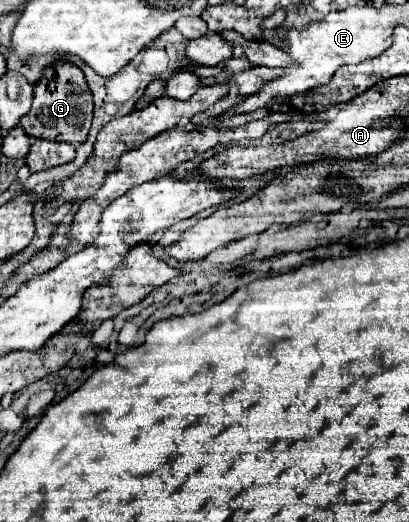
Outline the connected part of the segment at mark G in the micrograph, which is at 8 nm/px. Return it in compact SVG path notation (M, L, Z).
M59 60L43 72L43 78L35 84L35 98L31 110L21 118L21 126L27 136L81 144L87 140L93 118L93 96L87 86L85 74L71 62Z

